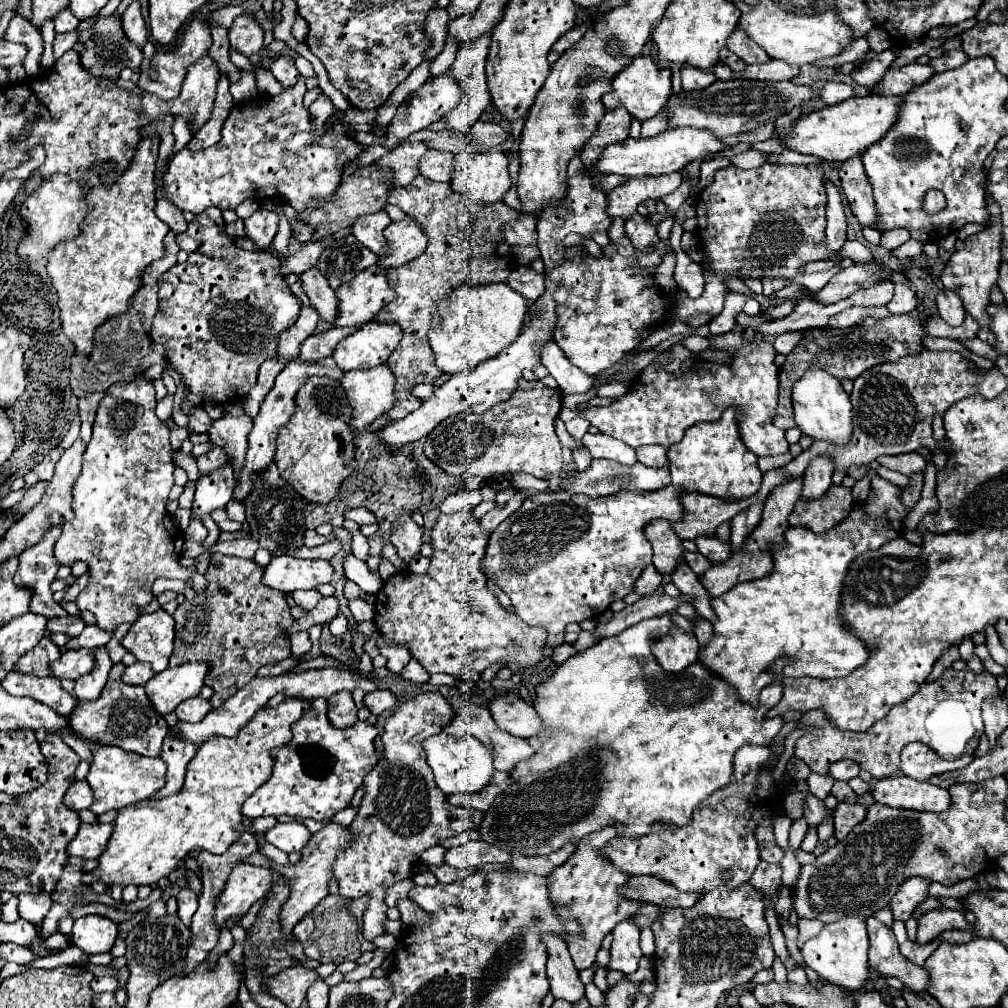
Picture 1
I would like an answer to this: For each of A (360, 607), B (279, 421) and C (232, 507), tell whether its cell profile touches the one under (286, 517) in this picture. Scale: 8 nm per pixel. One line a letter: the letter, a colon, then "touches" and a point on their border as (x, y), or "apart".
A: apart
B: touches (251, 479)
C: touches (246, 510)

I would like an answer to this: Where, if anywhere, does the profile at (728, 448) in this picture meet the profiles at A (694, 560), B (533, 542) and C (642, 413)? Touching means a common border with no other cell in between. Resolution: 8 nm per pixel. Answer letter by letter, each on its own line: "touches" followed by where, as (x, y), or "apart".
A: apart
B: touches (680, 486)
C: touches (715, 420)

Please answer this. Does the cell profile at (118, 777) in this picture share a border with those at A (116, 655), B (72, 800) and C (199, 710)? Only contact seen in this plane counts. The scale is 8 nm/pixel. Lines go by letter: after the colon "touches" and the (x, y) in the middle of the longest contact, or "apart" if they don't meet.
A: apart
B: touches (92, 793)
C: apart

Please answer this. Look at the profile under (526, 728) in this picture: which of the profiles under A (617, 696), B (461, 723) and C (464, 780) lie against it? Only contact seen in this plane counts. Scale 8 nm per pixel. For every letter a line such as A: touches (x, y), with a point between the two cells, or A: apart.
A: touches (540, 718)
B: touches (501, 728)
C: apart

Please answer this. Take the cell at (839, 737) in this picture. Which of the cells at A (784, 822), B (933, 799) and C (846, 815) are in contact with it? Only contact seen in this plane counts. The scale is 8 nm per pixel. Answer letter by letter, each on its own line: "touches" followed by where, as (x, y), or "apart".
A: apart
B: touches (888, 776)
C: apart

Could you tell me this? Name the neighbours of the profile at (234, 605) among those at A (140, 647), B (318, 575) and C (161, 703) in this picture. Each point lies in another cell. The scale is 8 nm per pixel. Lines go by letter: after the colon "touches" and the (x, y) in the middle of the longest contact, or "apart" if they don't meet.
A: touches (174, 627)
B: touches (270, 586)
C: touches (205, 663)

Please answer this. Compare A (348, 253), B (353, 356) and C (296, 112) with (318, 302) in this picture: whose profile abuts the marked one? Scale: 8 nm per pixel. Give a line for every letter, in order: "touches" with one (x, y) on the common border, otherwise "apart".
A: touches (325, 278)
B: apart
C: apart

